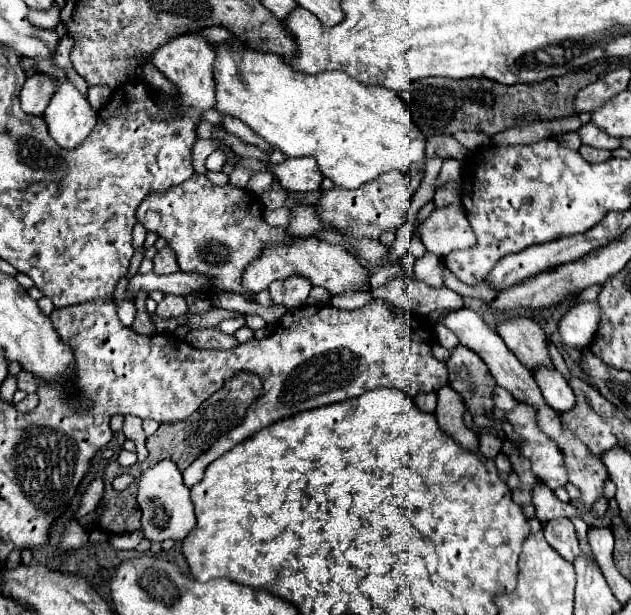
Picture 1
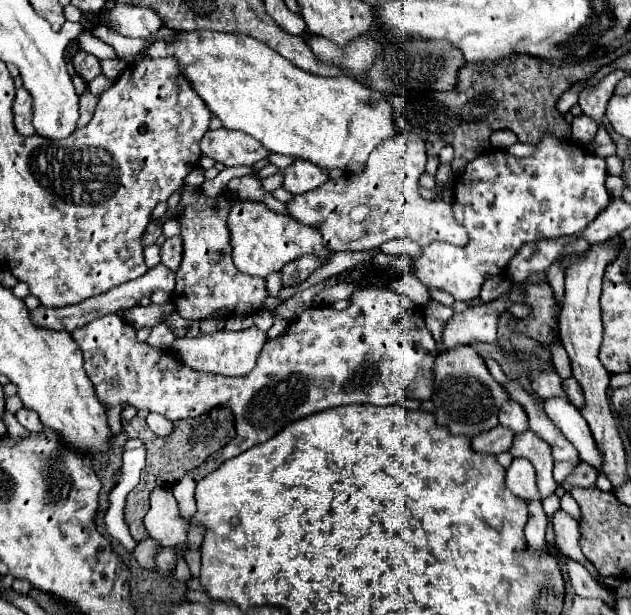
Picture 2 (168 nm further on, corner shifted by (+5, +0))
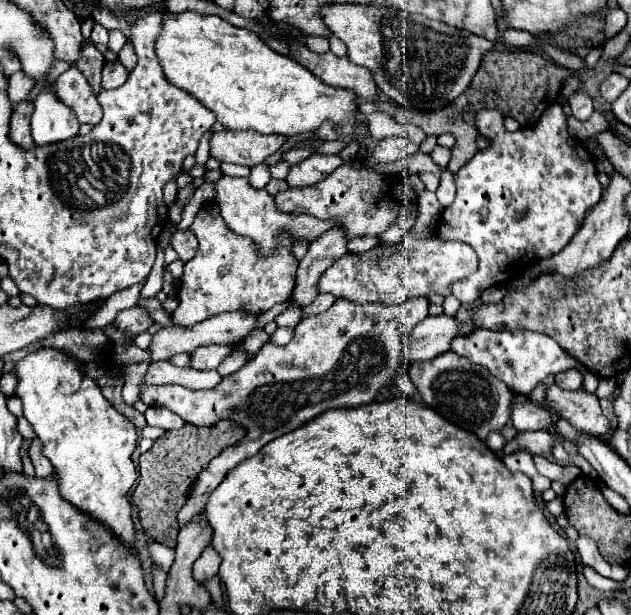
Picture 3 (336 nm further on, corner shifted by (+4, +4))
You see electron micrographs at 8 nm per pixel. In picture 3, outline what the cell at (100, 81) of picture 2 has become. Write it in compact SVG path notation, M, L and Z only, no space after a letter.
M107 62L105 68L103 68L103 80L101 80L101 86L103 88L119 88L125 80L127 80L127 68L121 64L121 62Z

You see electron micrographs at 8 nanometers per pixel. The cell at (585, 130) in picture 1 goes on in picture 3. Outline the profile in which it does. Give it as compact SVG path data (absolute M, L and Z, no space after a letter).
M583 90L575 92L575 94L569 98L569 104L571 104L573 116L575 116L577 120L589 120L589 118L591 118L591 114L593 114L593 102L591 102L591 98L589 98Z

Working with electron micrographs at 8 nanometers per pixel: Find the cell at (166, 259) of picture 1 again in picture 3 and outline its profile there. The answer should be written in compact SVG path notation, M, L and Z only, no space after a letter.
M177 230L171 236L169 244L173 246L173 250L179 254L179 260L183 260L183 262L189 262L197 252L197 238L195 238L195 234L191 230L185 230L185 232Z

